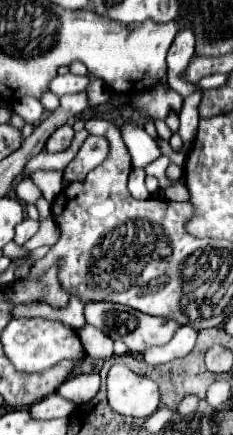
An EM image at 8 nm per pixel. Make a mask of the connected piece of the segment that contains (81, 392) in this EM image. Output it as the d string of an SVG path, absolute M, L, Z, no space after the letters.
M78 373L66 379L58 393L66 399L72 399L76 403L88 403L100 389L100 375L98 373Z

